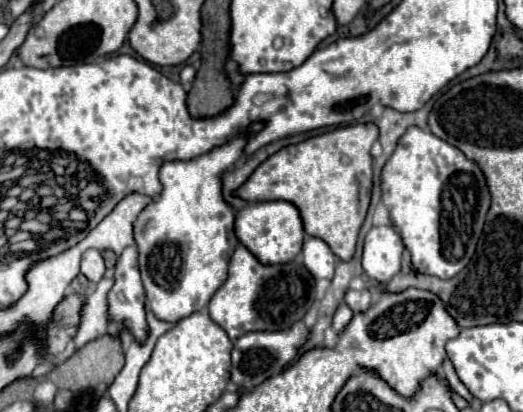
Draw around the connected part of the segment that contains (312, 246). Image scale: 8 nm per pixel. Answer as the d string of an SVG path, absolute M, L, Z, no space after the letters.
M306 235L304 247L302 247L302 263L316 279L332 279L336 255L322 239Z

